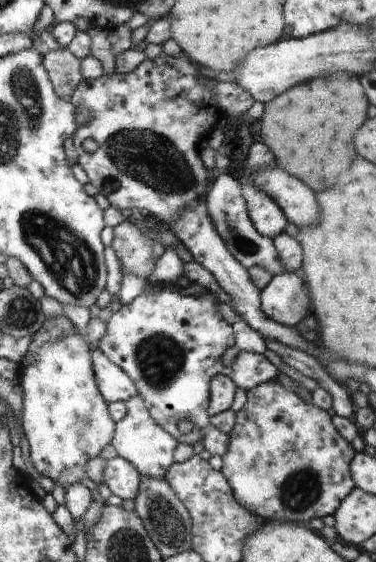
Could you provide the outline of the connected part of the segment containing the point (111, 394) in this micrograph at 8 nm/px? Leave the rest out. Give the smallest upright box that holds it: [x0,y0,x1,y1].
[91,348,137,402]

